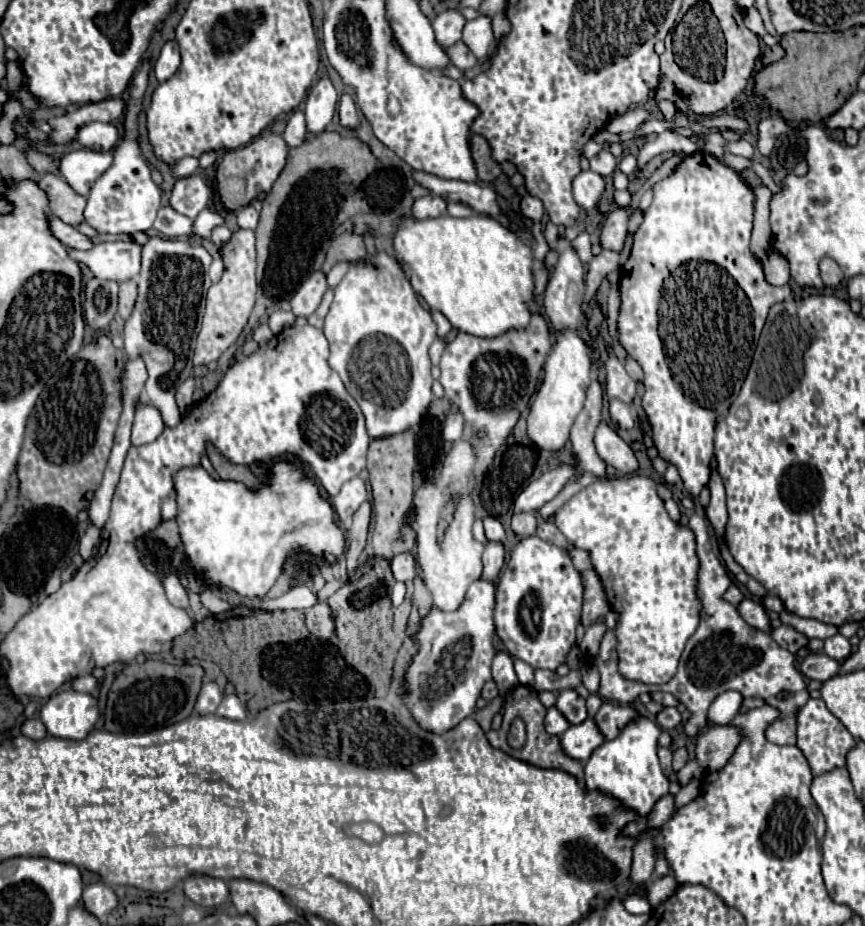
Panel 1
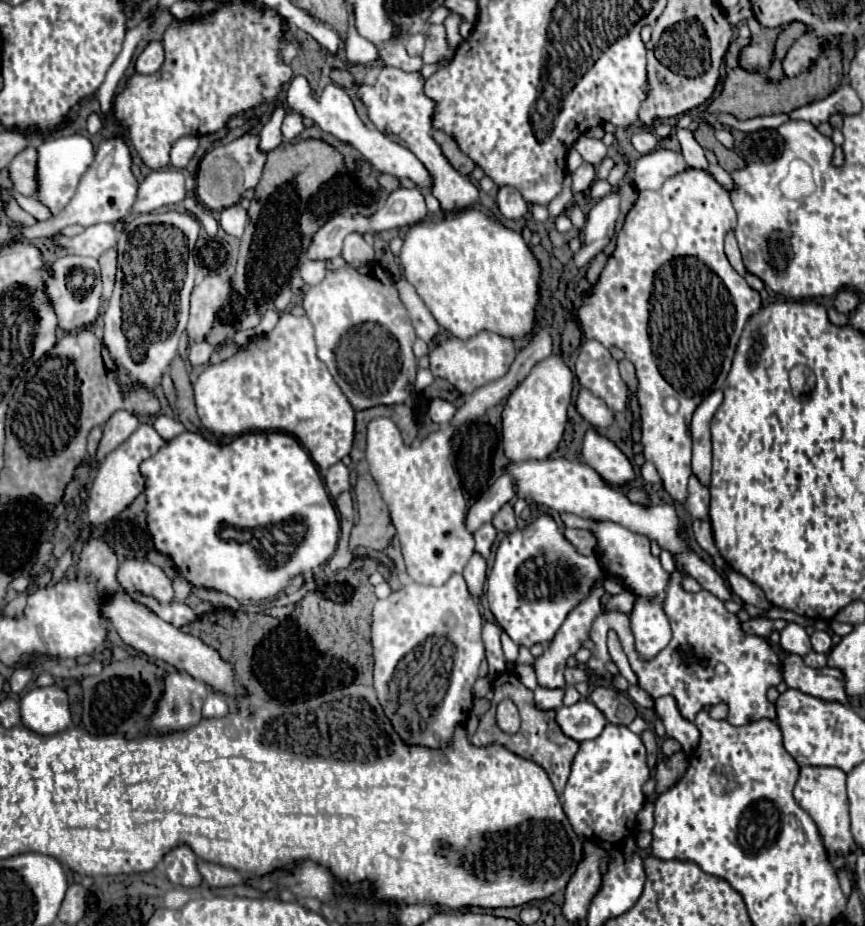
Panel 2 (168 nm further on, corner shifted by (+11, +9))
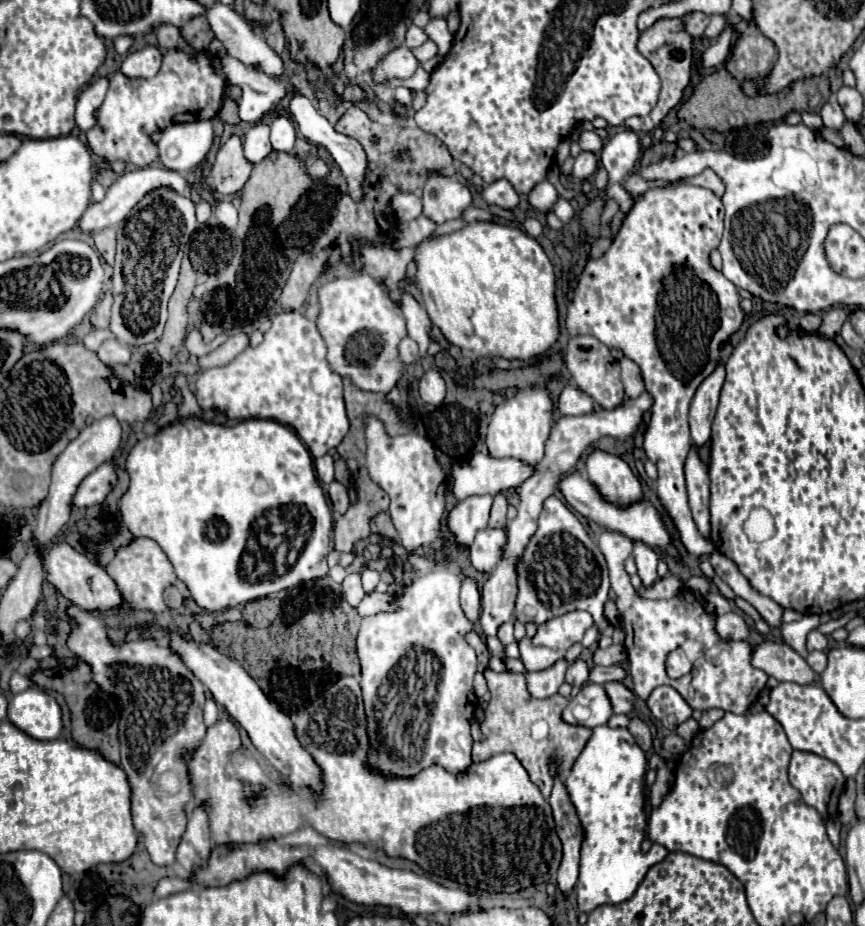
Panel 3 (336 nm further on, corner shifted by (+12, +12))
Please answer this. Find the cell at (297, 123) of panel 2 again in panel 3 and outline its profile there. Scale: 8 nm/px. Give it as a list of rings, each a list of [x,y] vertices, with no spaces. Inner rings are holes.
[[[278,116],[270,124],[270,142],[276,152],[292,152],[296,138],[296,126],[290,116]]]

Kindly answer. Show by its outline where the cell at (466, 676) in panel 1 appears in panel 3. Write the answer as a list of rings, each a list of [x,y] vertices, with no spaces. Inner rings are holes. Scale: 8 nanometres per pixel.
[[[438,568],[438,572],[418,576],[412,586],[404,590],[400,596],[402,610],[392,614],[380,612],[362,620],[356,638],[356,652],[362,666],[360,688],[368,720],[370,750],[366,768],[376,768],[384,776],[412,778],[432,764],[452,774],[466,772],[472,764],[470,722],[476,706],[476,694],[472,688],[476,652],[464,642],[464,634],[472,630],[472,624],[466,620],[458,602],[460,584],[462,574],[454,568]]]

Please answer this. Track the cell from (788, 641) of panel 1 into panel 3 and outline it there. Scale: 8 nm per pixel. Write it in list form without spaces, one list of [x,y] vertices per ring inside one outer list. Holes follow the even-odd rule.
[[[728,612],[722,616],[716,616],[716,634],[722,640],[746,640],[750,632],[746,622],[738,614]]]

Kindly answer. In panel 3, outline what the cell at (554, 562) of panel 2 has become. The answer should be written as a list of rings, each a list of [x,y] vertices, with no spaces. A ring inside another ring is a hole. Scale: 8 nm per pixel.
[[[548,496],[538,520],[538,530],[530,538],[526,552],[518,564],[518,598],[516,618],[520,622],[544,624],[554,616],[572,610],[586,610],[600,626],[604,618],[604,602],[610,596],[610,580],[604,554],[588,536],[582,522],[558,496]]]

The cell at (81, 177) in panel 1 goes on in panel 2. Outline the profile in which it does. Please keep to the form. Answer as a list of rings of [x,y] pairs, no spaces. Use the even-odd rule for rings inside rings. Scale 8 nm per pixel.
[[[69,135],[69,137],[55,137],[49,141],[43,141],[37,147],[39,161],[37,161],[37,175],[39,175],[39,191],[37,199],[47,205],[53,215],[57,215],[75,195],[75,189],[79,185],[81,173],[91,165],[93,161],[93,145],[85,135]]]

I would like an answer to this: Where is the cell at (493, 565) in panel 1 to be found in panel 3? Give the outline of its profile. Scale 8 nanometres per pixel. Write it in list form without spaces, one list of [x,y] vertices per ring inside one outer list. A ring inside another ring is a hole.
[[[470,578],[462,580],[462,592],[460,592],[460,606],[468,620],[476,622],[480,618],[480,592],[476,588],[476,582]]]

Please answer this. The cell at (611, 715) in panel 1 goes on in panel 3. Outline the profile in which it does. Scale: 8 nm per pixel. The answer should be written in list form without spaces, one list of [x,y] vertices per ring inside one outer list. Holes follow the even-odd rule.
[[[608,682],[608,684],[604,684],[604,688],[612,702],[614,714],[630,714],[634,710],[636,696],[628,686],[624,686],[622,682]]]

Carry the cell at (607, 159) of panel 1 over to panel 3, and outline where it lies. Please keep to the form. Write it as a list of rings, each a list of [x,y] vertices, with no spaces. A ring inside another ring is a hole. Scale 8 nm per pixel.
[[[586,130],[580,134],[578,144],[580,144],[580,148],[582,148],[582,150],[594,152],[594,154],[598,154],[598,152],[600,152],[600,148],[602,148],[602,140],[600,140],[600,136],[598,136],[596,132],[586,132]]]

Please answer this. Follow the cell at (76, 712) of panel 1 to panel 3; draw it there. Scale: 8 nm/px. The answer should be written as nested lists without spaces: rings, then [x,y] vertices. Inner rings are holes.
[[[30,686],[12,696],[8,720],[34,740],[56,740],[62,732],[62,712],[58,702],[38,686]]]

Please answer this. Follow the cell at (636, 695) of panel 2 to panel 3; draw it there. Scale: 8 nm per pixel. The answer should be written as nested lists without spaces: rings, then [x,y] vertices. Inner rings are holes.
[[[594,664],[590,668],[590,682],[596,682],[596,684],[606,684],[612,680],[622,682],[624,676],[626,676],[626,672],[620,666],[596,666]]]

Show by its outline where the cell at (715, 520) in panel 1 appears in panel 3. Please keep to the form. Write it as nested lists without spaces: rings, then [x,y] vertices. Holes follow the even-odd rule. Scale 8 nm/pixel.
[[[724,364],[700,384],[696,390],[696,396],[692,398],[690,404],[690,432],[692,432],[692,442],[696,446],[702,446],[706,440],[710,440],[710,424],[716,414],[718,406],[718,396],[724,384]]]

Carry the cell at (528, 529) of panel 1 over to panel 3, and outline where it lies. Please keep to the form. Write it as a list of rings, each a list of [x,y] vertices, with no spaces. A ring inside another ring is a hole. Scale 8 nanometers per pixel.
[[[496,494],[492,512],[490,512],[490,522],[488,522],[490,528],[506,528],[506,508],[508,508],[508,502],[504,494]]]

